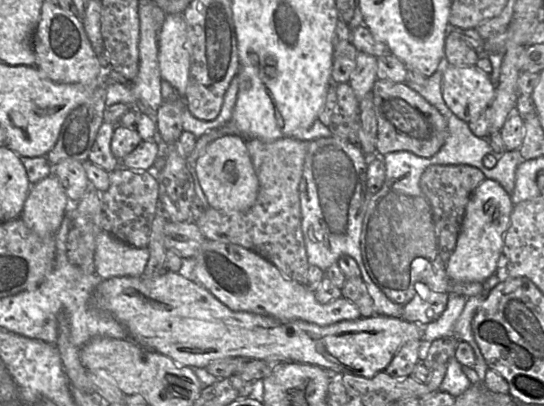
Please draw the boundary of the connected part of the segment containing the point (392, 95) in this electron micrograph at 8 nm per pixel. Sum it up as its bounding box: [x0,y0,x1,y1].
[372,79,448,158]

